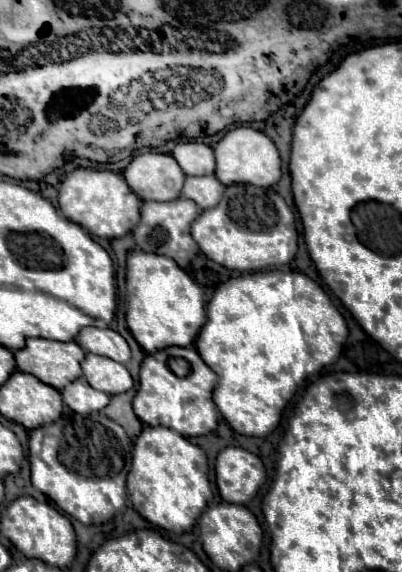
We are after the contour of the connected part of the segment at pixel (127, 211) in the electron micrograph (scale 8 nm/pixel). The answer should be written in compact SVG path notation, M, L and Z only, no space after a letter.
M77 169L71 171L59 187L59 207L63 217L81 225L97 237L117 239L131 233L139 223L139 205L141 201L131 193L123 175L113 171Z

